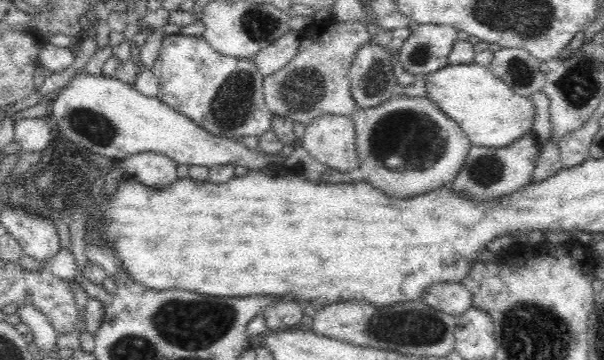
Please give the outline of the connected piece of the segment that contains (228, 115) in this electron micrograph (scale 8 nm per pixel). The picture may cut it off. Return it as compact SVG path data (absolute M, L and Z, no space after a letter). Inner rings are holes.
M166 34L151 69L158 79L157 97L190 118L200 128L206 129L206 132L240 140L242 136L260 136L270 130L272 114L264 100L264 77L252 59L222 56L202 35Z

